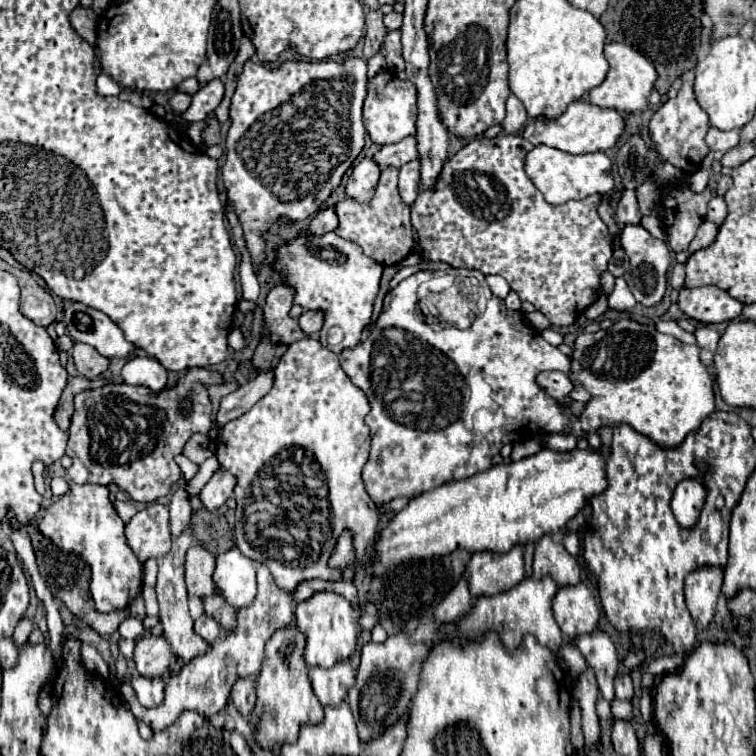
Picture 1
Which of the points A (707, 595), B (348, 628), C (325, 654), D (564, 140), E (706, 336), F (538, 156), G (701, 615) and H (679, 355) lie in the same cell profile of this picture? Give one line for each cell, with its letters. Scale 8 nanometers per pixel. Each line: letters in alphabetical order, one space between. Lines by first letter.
A G
B C
D
E
F
H

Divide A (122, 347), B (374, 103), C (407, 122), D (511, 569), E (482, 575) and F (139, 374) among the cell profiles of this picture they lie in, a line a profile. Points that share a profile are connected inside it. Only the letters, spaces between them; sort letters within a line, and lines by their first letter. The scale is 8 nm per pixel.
A
B C
D E
F

